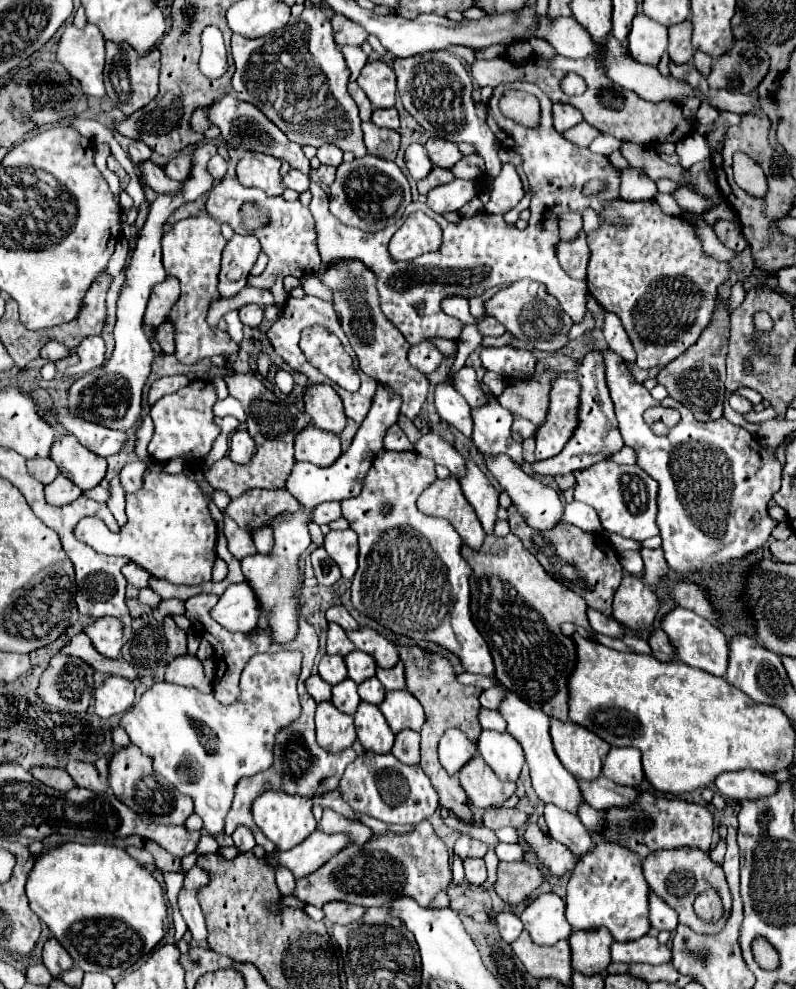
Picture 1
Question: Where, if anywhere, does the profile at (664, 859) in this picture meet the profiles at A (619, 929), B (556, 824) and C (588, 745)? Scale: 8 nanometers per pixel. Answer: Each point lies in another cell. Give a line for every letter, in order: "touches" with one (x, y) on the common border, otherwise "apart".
A: touches (644, 876)
B: apart
C: apart

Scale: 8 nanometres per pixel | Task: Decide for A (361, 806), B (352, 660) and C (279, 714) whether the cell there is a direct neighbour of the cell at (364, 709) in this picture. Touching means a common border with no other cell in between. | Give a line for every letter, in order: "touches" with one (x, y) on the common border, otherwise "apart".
A: touches (378, 752)
B: apart
C: apart

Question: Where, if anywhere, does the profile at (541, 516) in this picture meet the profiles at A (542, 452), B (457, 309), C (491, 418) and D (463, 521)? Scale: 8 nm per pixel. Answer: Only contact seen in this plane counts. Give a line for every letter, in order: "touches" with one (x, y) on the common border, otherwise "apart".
A: apart
B: apart
C: touches (503, 454)
D: apart

